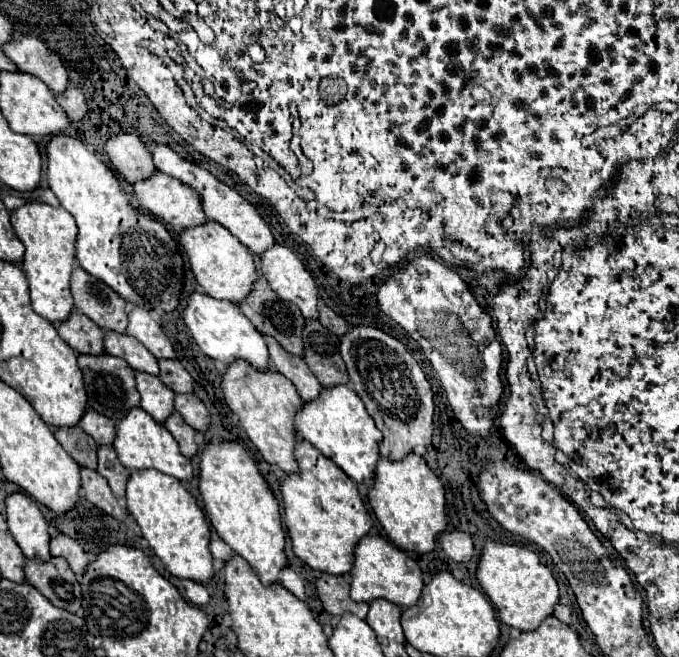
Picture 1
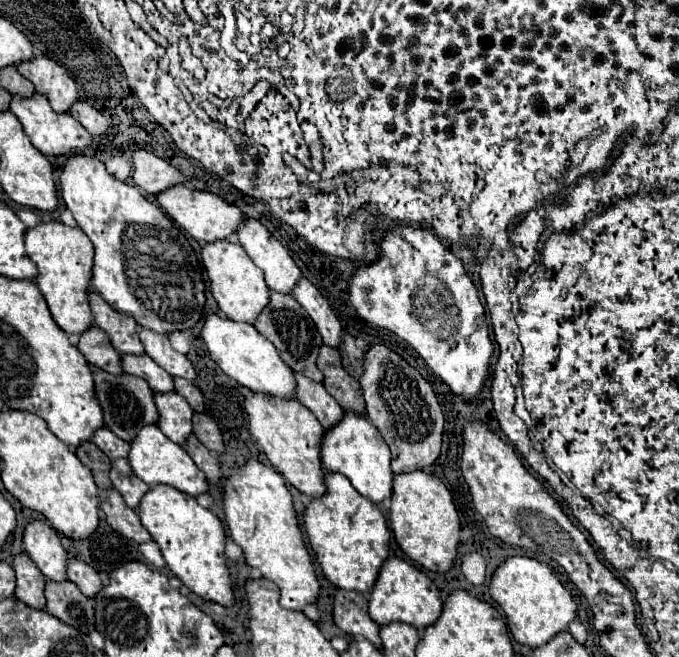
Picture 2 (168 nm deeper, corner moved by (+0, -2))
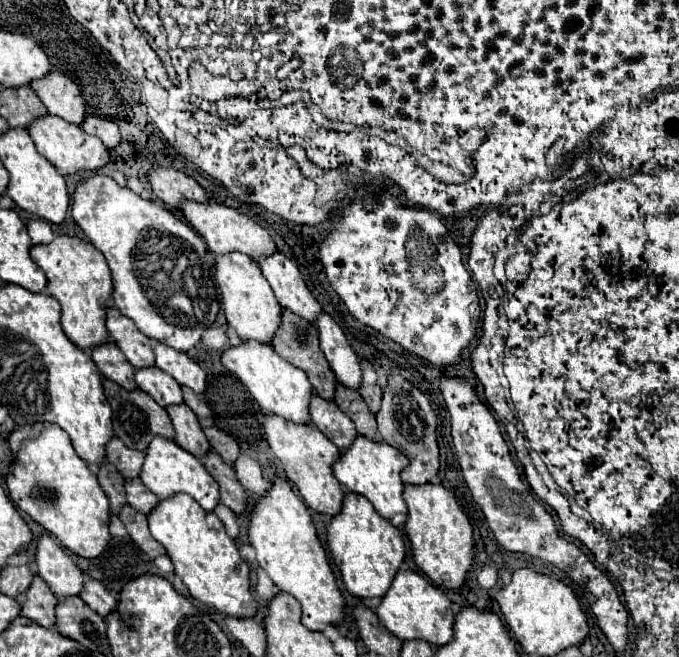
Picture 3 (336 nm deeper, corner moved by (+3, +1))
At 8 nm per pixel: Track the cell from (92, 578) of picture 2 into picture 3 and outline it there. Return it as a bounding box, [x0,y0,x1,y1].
[80,578,116,618]

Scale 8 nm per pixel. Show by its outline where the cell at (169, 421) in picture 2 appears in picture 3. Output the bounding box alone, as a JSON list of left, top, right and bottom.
[168,404,212,458]

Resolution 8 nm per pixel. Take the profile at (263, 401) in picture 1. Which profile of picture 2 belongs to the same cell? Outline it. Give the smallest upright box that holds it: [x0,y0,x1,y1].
[243,391,325,497]

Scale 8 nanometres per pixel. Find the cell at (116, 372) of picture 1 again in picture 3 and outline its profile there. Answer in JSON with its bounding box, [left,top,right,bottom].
[104,380,174,452]

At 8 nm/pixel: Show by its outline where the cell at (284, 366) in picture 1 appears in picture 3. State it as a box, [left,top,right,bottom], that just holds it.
[310,396,358,450]

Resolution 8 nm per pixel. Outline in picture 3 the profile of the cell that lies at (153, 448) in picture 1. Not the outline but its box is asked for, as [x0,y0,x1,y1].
[140,436,220,512]

